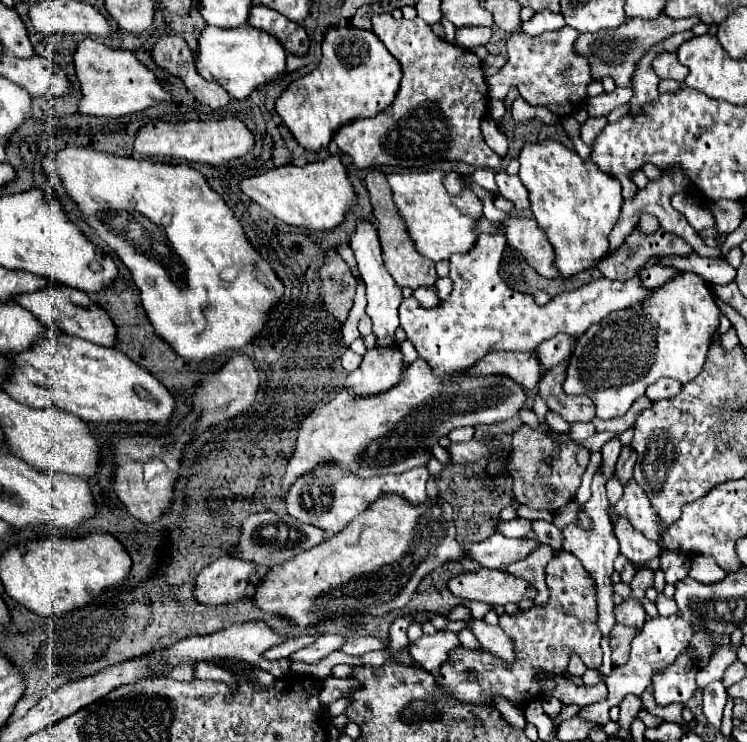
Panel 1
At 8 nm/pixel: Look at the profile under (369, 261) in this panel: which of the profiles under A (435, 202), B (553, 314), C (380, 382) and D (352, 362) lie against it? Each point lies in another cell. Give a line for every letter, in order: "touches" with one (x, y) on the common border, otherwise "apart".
A: apart
B: touches (398, 311)
C: touches (385, 345)
D: apart

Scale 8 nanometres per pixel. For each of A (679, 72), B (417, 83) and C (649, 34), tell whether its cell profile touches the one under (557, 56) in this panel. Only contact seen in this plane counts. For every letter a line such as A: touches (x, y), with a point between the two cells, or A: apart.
A: apart
B: touches (488, 88)
C: touches (585, 56)

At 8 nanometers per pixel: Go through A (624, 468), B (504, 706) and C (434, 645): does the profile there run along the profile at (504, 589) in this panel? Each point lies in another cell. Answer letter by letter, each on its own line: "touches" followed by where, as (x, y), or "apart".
A: apart
B: apart
C: apart

